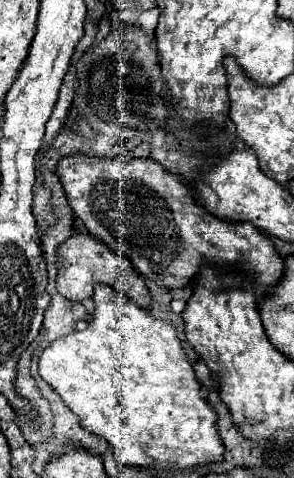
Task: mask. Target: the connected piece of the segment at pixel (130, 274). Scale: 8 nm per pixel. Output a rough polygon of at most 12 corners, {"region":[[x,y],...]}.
{"region":[[70,236],[58,250],[56,290],[92,298],[108,284],[150,308],[144,278],[98,238]]}

